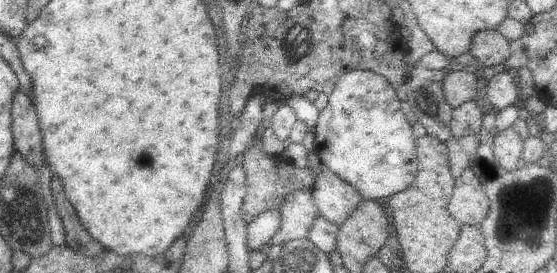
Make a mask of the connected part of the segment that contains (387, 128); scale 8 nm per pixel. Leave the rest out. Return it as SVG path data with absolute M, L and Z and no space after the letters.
M352 70L338 80L313 132L315 153L323 167L348 182L363 200L390 198L416 178L418 156L412 126L402 112L396 88L372 70Z

